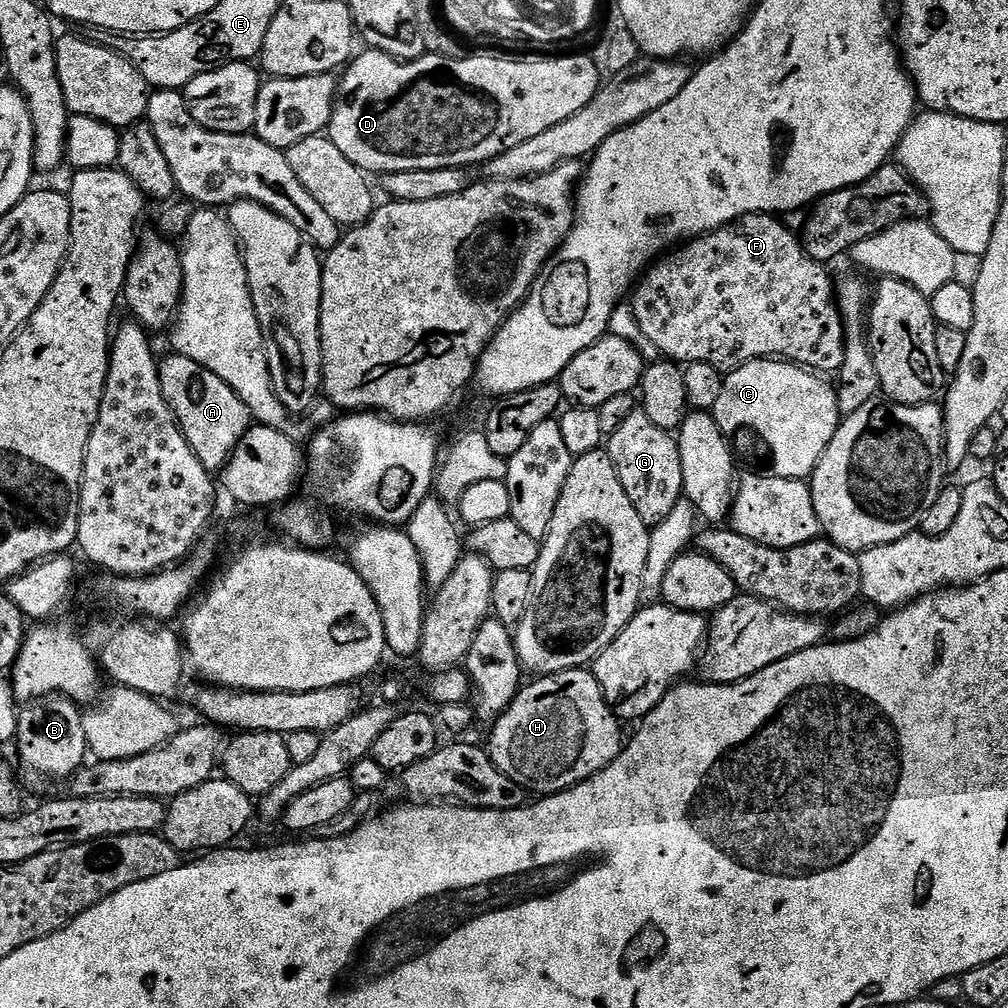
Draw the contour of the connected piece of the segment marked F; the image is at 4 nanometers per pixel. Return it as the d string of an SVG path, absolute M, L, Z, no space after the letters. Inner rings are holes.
M763 212L741 216L735 224L728 224L725 228L708 232L705 236L697 236L696 239L687 241L683 246L669 251L667 255L657 259L641 275L638 283L635 285L634 291L631 293L630 307L634 318L638 318L638 326L642 330L642 334L646 338L650 338L650 342L654 342L657 353L661 357L673 362L679 362L684 366L690 364L709 364L722 374L730 373L744 364L749 364L752 360L763 360L765 358L783 358L817 374L829 374L828 372L832 372L832 374L839 373L844 361L844 318L840 315L838 292L834 287L834 280L832 284L827 270L824 269L827 267L819 260L811 260L806 254L801 237L797 233L795 236L780 220L783 219Z

